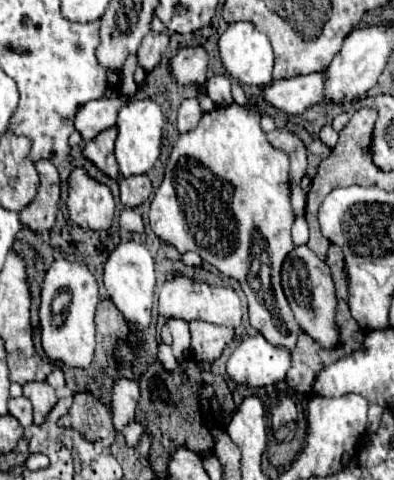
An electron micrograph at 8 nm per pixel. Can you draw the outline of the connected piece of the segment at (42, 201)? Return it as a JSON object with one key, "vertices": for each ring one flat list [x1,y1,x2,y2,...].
{"vertices":[[50,161,36,163,40,175,40,189,34,201,20,211,20,221,34,233,46,233,54,227,58,201,60,201,60,177]]}

